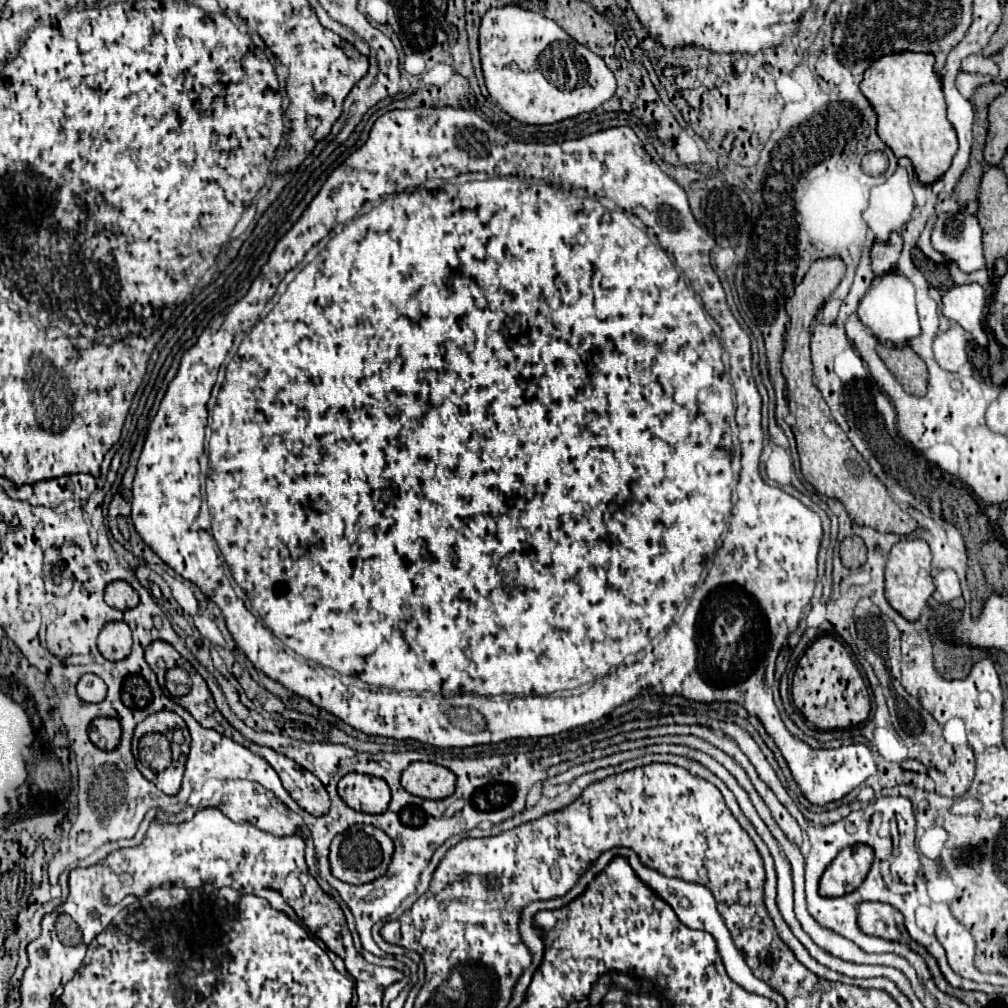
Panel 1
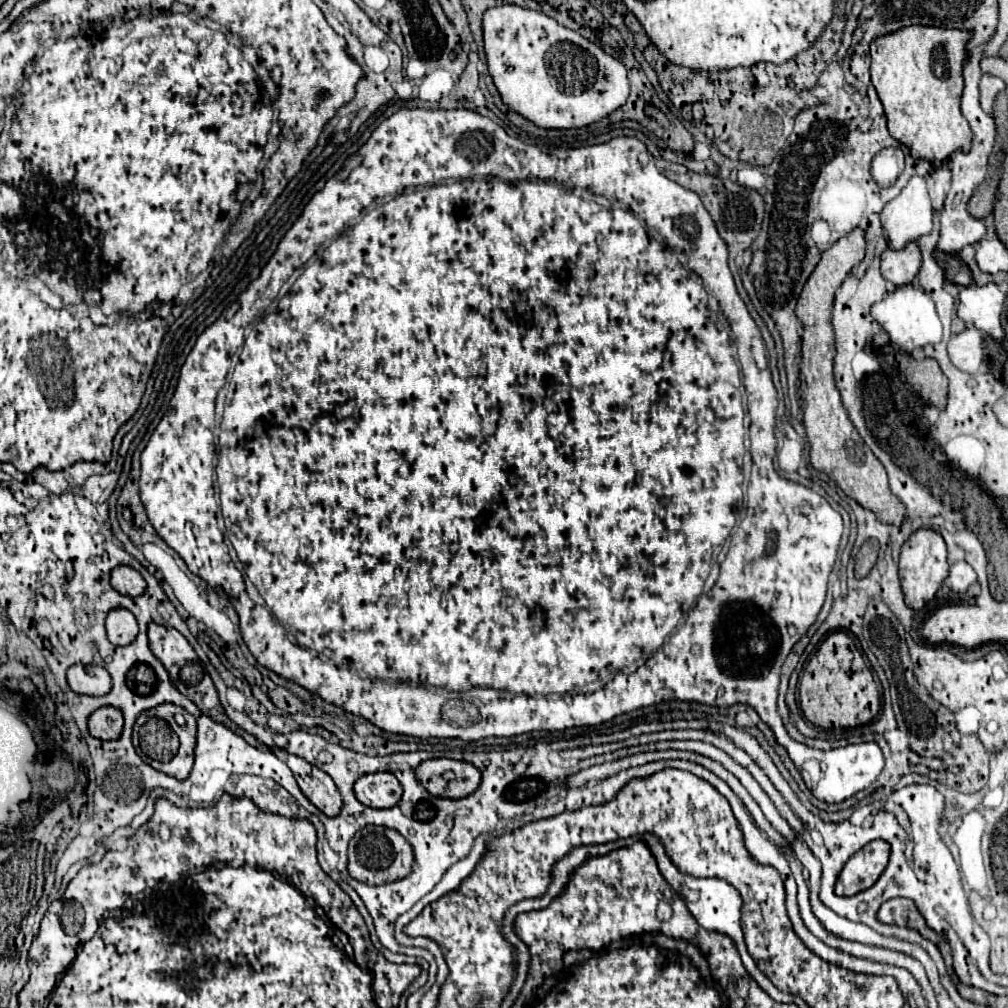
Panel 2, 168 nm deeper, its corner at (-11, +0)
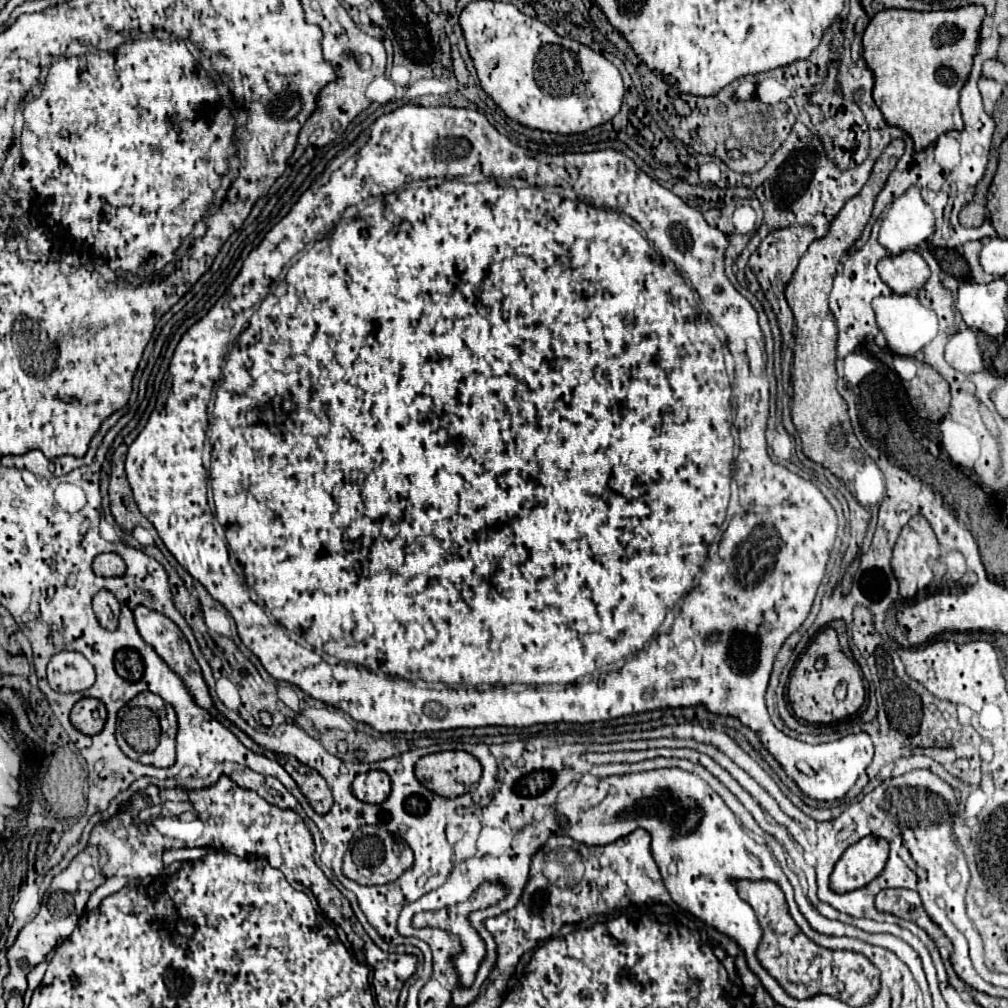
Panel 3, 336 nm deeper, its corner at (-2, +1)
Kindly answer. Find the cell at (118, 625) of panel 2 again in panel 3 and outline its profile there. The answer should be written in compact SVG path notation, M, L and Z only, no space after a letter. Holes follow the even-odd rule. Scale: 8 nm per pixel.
M102 589L92 599L94 613L104 629L116 629L118 627L118 615L120 615L120 603L114 597L114 593Z

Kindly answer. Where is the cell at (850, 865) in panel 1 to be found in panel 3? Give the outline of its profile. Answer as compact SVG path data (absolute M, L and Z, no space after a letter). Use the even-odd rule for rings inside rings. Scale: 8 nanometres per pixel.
M874 835L862 837L858 843L850 845L836 863L830 877L830 889L836 893L860 889L882 873L886 861L888 841Z

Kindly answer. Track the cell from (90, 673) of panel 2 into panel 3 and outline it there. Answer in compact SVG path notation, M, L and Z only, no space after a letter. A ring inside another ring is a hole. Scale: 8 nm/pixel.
M60 651L48 663L48 683L54 691L76 693L94 685L92 663L78 651Z

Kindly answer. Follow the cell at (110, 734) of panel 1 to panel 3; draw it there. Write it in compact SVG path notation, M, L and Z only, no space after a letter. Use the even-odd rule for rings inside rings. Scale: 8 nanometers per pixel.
M90 697L80 699L70 711L70 723L86 735L100 733L104 723L106 723L104 703L98 701L98 699L90 699Z

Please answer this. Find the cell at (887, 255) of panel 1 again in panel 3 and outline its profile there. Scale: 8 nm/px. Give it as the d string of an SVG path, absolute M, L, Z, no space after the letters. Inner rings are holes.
M908 249L898 257L886 257L878 263L878 273L882 281L896 293L908 295L924 287L930 277L930 267L916 249Z

